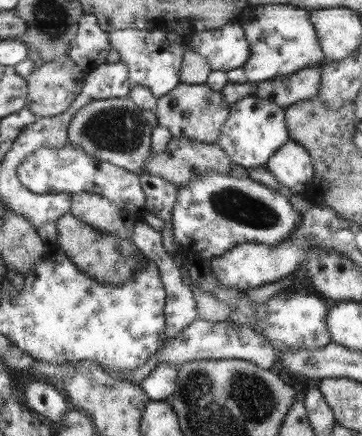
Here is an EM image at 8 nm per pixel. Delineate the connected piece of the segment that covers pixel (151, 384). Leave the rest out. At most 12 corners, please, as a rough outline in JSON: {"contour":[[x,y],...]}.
{"contour":[[159,362],[139,385],[151,401],[176,389],[178,366]]}

